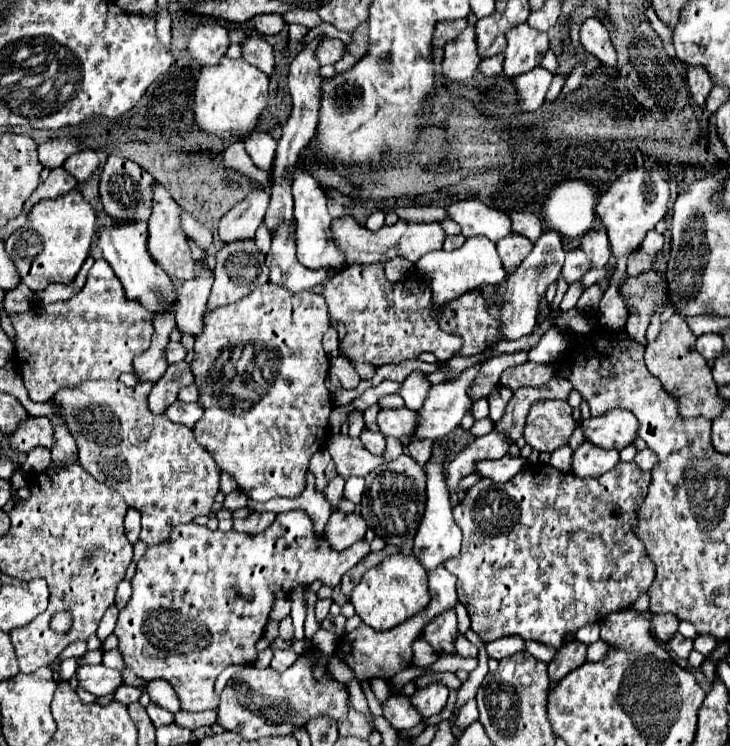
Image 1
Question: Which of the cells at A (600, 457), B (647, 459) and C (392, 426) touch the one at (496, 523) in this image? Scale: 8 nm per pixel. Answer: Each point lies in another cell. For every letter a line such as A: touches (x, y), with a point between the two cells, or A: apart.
A: touches (594, 477)
B: touches (640, 467)
C: apart

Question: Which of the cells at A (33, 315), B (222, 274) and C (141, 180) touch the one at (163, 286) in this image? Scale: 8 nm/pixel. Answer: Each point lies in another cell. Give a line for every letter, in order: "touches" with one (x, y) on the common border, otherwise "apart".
A: touches (123, 288)
B: apart
C: touches (122, 222)

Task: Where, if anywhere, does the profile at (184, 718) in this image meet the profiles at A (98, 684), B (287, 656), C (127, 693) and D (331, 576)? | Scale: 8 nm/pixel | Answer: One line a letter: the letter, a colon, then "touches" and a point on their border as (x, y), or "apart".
A: apart
B: apart
C: apart
D: touches (198, 711)

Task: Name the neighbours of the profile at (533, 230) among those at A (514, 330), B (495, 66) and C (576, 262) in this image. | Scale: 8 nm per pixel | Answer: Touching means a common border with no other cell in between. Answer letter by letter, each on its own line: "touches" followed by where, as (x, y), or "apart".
A: touches (539, 236)
B: apart
C: apart

